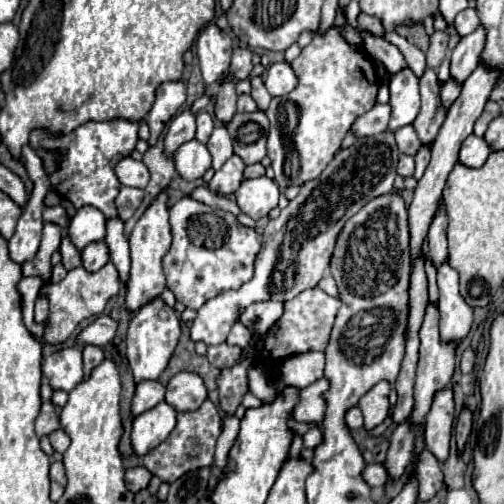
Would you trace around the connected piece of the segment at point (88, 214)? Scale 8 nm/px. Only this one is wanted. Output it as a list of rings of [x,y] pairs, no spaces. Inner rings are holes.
[[[80,207],[68,227],[72,243],[82,251],[92,241],[102,241],[106,235],[106,217],[96,207]]]

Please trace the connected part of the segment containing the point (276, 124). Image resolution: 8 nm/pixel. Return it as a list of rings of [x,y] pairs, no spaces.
[[[332,25],[322,35],[314,35],[312,43],[304,47],[302,53],[290,65],[298,77],[296,89],[286,97],[274,97],[270,107],[266,109],[266,117],[270,119],[268,157],[272,159],[272,169],[276,173],[274,181],[280,185],[280,189],[286,189],[288,185],[302,185],[310,179],[316,179],[324,171],[324,167],[332,161],[334,153],[340,149],[340,143],[350,131],[352,123],[376,105],[376,93],[380,87],[374,61],[364,51],[350,45],[344,39],[342,29],[336,25]]]

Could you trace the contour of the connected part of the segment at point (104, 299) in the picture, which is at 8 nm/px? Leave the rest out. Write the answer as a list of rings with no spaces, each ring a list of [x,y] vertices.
[[[106,263],[100,271],[86,271],[84,267],[76,267],[70,269],[66,279],[62,279],[60,283],[46,283],[40,293],[44,297],[48,297],[50,303],[50,315],[46,319],[46,333],[44,339],[48,343],[62,343],[70,337],[70,333],[76,329],[76,325],[92,315],[98,315],[106,309],[108,301],[118,295],[120,291],[120,279],[118,279],[118,271],[114,267],[114,263]]]

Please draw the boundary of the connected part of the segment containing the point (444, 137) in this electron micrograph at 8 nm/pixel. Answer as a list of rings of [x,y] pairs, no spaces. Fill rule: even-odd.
[[[478,65],[478,69],[462,83],[462,93],[460,97],[452,103],[448,115],[446,115],[446,121],[442,123],[440,131],[438,131],[438,137],[432,145],[432,159],[430,159],[430,165],[426,169],[426,173],[422,175],[422,179],[418,181],[418,187],[414,189],[414,199],[408,207],[408,227],[410,227],[410,255],[414,259],[414,255],[418,255],[418,251],[422,251],[422,243],[426,239],[426,231],[432,223],[432,217],[438,209],[438,201],[442,199],[442,189],[444,189],[444,183],[446,183],[446,177],[448,173],[452,171],[452,167],[458,163],[458,151],[460,151],[460,145],[462,141],[472,133],[472,127],[476,123],[476,119],[480,117],[488,97],[490,97],[490,91],[494,89],[494,83],[498,81],[498,71],[492,71],[492,69],[486,69],[484,65]]]

